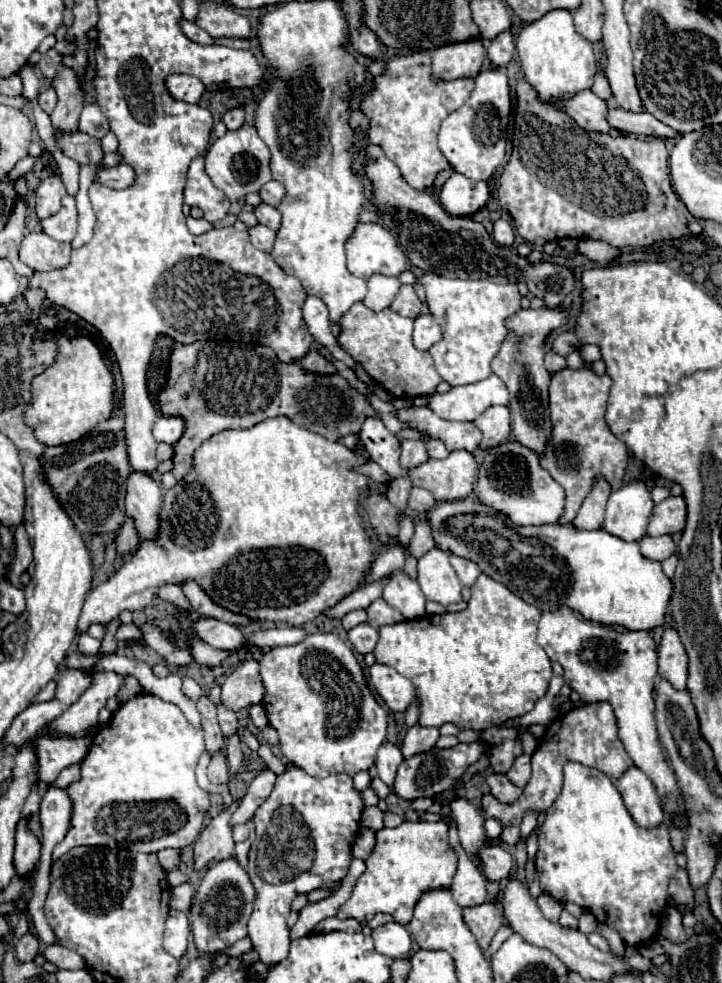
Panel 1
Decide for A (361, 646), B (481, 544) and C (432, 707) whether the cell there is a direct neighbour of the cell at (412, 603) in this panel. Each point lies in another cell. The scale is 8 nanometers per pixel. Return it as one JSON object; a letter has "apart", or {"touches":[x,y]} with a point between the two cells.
{"A":"apart","B":"apart","C":{"touches":[415,617]}}

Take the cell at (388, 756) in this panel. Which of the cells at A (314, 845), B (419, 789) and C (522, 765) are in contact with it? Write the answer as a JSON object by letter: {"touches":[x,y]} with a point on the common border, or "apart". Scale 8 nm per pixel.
{"A":"apart","B":{"touches":[396,772]},"C":"apart"}

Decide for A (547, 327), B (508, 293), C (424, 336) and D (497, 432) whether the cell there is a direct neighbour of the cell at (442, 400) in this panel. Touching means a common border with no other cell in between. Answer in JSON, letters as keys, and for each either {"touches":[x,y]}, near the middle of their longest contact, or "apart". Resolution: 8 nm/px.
{"A":{"touches":[505,384]},"B":{"touches":[472,383]},"C":"apart","D":{"touches":[489,407]}}

